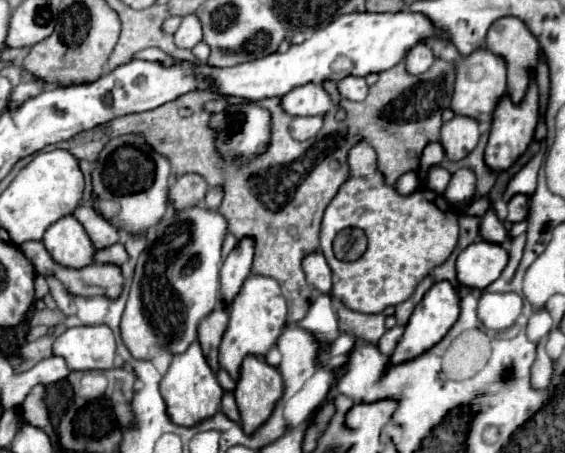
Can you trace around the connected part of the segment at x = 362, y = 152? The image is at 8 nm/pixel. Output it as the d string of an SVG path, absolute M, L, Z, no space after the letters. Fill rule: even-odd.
M360 141L354 149L350 149L348 165L350 165L352 179L348 179L340 187L338 195L332 199L332 203L328 205L328 209L324 213L322 229L320 229L320 251L324 253L330 269L332 269L332 283L334 283L332 295L354 311L382 313L386 307L398 305L398 303L410 299L418 281L422 281L434 267L442 265L448 259L448 255L452 253L452 249L456 247L456 241L458 241L458 211L444 199L444 195L440 195L428 187L426 187L426 191L416 189L412 195L404 197L394 187L386 185L382 175L376 169L376 153L366 141ZM356 209L364 209L364 213L358 215ZM346 227L360 227L360 229L364 229L364 233L368 237L366 253L358 261L352 261L352 263L338 261L332 253L332 241L334 241L336 233Z

